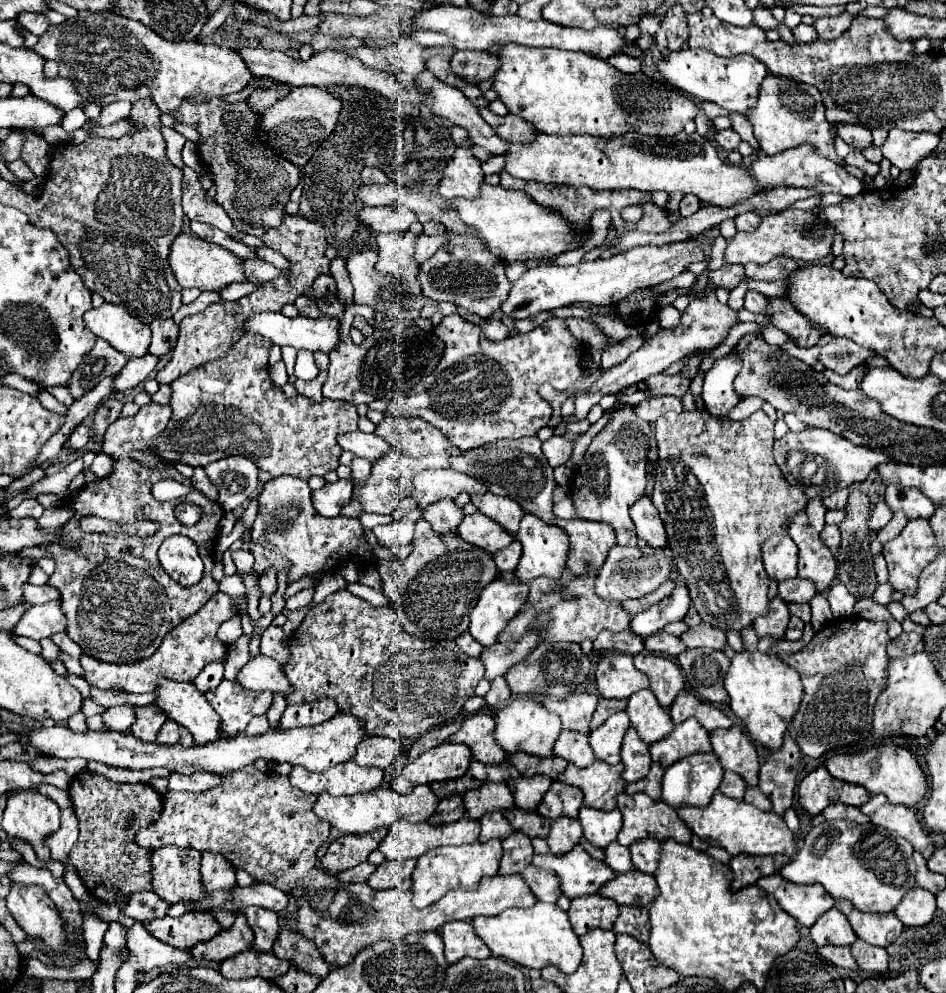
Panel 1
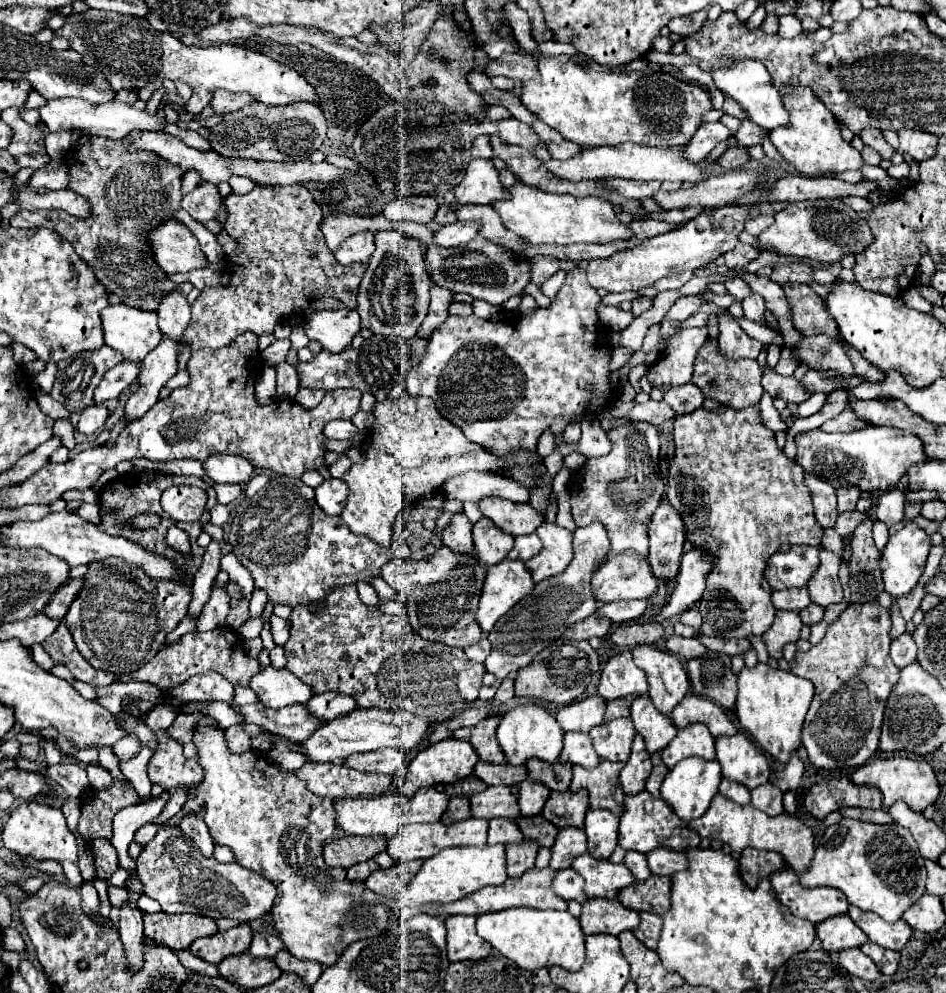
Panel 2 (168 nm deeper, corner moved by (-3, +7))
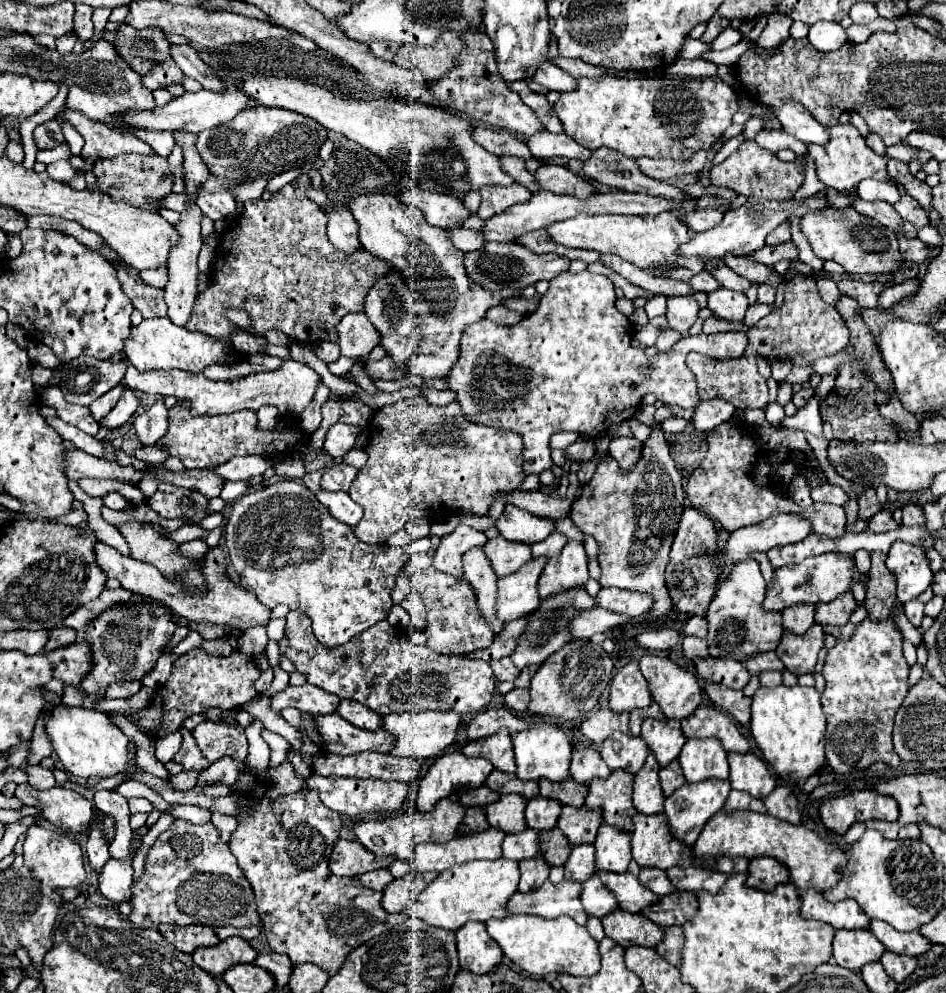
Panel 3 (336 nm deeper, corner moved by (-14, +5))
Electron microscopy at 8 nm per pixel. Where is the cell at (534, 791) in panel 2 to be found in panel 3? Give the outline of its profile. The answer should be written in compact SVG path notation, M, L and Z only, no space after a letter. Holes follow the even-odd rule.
M536 796L528 800L526 806L526 824L534 830L550 830L556 826L562 806L556 800L546 800L544 796Z

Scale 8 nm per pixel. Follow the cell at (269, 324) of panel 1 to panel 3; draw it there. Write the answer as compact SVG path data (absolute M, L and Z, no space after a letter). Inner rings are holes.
M346 314L338 326L338 346L342 356L346 358L360 358L368 356L370 350L380 342L378 330L372 326L368 316L362 314Z

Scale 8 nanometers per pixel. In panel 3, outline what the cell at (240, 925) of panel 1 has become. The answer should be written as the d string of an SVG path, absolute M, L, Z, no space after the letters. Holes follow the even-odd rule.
M232 936L216 946L198 948L192 954L192 958L200 968L210 972L212 976L222 976L234 964L254 962L256 950L250 946L248 940L242 940L240 936Z

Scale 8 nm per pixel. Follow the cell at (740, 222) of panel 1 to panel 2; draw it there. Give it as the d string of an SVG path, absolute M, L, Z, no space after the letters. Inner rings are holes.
M759 214L759 216L755 216L751 222L747 222L745 230L747 230L749 234L753 234L753 236L759 236L759 234L761 234L763 230L767 230L771 224L773 224L773 216Z

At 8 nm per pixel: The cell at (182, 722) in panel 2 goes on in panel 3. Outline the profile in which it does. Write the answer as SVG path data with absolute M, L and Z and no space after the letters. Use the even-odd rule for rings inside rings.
M200 722L192 736L200 748L200 752L210 760L220 760L222 756L232 756L236 760L244 760L248 754L244 730L230 726L230 724L216 724L216 722Z

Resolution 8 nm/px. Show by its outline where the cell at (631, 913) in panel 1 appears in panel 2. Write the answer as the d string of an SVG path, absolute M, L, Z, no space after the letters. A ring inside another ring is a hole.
M641 912L641 924L639 928L633 930L633 934L649 948L649 950L657 950L657 942L661 936L661 926L663 926L663 918L651 912Z

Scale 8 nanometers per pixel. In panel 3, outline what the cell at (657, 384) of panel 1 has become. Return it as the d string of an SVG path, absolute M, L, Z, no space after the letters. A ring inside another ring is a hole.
M700 400L700 404L694 408L694 416L690 422L696 426L696 430L708 432L718 424L730 420L734 410L736 408L726 400Z

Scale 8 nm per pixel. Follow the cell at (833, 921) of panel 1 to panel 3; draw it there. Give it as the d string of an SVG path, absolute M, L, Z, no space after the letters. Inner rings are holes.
M836 930L832 954L840 966L860 972L864 964L880 960L884 950L884 944L870 930Z

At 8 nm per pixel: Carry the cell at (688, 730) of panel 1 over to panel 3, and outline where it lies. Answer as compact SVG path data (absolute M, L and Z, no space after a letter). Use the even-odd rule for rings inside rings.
M714 738L688 740L678 756L688 782L702 782L708 778L728 778L726 750Z

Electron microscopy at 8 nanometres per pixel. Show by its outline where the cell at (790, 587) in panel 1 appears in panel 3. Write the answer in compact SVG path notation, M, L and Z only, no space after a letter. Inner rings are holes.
M794 604L782 612L782 626L794 634L804 634L814 624L814 604Z

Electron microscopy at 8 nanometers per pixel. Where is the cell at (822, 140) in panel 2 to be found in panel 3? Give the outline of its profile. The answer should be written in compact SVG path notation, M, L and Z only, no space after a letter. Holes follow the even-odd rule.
M852 124L826 126L826 130L830 132L830 140L826 144L808 144L808 156L814 160L816 172L822 184L838 192L850 192L850 190L856 190L858 182L864 178L888 180L886 156L878 156L876 152L872 152Z

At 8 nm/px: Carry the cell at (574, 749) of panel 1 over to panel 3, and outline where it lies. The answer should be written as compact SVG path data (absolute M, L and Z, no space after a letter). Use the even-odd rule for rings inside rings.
M578 748L572 754L572 762L570 762L570 776L578 782L588 784L592 778L608 778L610 776L610 768L606 766L606 762L602 760L600 752L594 748Z

